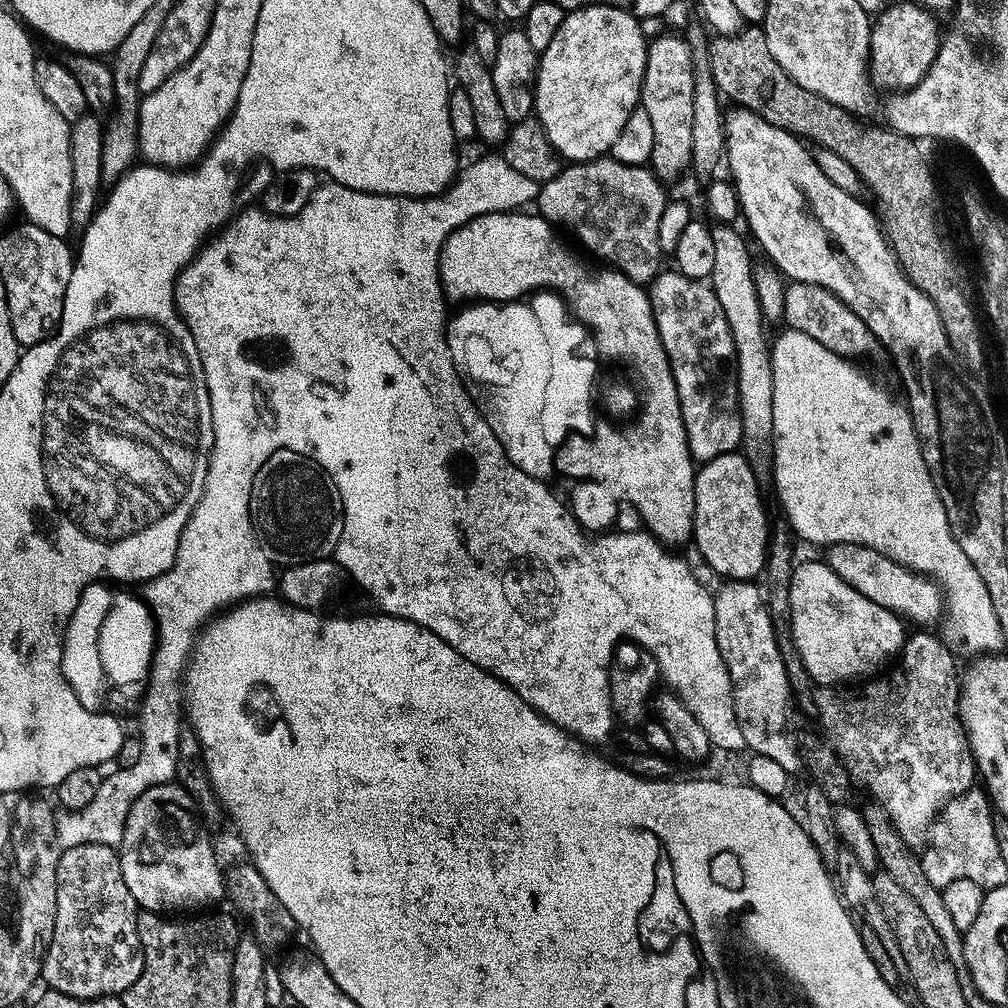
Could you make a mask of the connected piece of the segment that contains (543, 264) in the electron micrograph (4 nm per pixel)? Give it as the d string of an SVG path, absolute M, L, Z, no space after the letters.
M517 210L515 212L495 212L494 214L486 214L474 218L470 222L466 222L458 230L454 230L454 234L450 234L444 243L444 249L440 252L440 283L444 285L444 294L449 301L462 300L460 302L509 302L519 300L527 297L529 294L535 294L541 290L555 290L557 293L563 295L565 301L570 305L570 311L585 328L588 329L591 337L596 342L596 351L601 357L605 356L608 360L621 360L624 364L629 364L630 367L636 371L636 376L640 379L639 391L642 393L642 407L639 409L640 421L637 422L633 428L628 428L625 432L615 432L614 429L608 428L601 434L597 440L587 440L587 435L572 434L568 439L560 445L555 451L555 471L561 472L581 472L579 475L586 480L593 480L602 486L609 488L611 492L617 496L621 501L630 503L638 508L638 513L641 514L643 520L643 527L651 532L661 544L665 546L673 546L672 544L684 544L693 539L692 535L692 519L694 518L694 482L696 481L696 473L698 471L697 465L692 465L694 460L694 453L688 443L688 435L686 434L686 426L682 418L682 406L678 398L678 386L676 385L676 374L673 372L666 350L662 346L662 338L658 334L658 326L654 322L654 314L652 313L652 303L648 297L648 292L645 291L641 285L636 284L630 278L626 278L626 274L616 271L611 266L601 267L600 280L596 277L596 272L592 268L587 268L578 257L572 252L567 252L566 249L560 245L560 240L555 236L553 225L549 224L543 216L533 214L527 216L529 213L524 210Z

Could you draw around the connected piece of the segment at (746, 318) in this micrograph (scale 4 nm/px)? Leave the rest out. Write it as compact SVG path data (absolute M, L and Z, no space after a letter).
M717 223L711 227L714 238L714 270L710 283L718 302L722 305L734 338L736 355L736 392L739 394L739 412L742 418L741 451L754 470L757 480L766 482L772 476L772 437L773 430L773 370L771 345L766 340L766 321L761 314L757 290L754 287L753 267L745 240L727 223Z

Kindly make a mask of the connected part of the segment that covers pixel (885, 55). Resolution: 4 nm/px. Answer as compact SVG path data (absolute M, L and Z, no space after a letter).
M889 3L875 17L869 42L868 70L871 83L877 89L907 90L917 84L930 70L936 53L940 51L942 37L936 29L937 17L921 8L919 3Z

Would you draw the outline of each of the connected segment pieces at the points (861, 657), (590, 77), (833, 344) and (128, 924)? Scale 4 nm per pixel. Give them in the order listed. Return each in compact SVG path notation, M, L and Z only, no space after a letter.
M820 560L800 561L793 567L791 576L789 627L792 628L792 643L799 652L808 675L817 684L846 684L855 680L866 680L877 675L884 664L892 658L897 659L904 648L908 632L899 616L885 607L871 602L864 594L842 582L829 565Z
M600 2L594 8L577 8L565 15L562 26L558 26L558 34L554 34L554 42L543 49L536 69L535 119L552 144L552 151L568 162L598 160L611 153L614 142L618 142L618 134L622 134L622 126L626 126L626 118L637 111L640 104L640 87L646 70L648 50L642 46L642 40L640 44L637 17L623 8L611 8L607 2Z
M789 283L784 290L784 319L783 323L788 328L798 330L802 334L810 334L822 346L828 350L845 358L857 358L863 352L868 352L874 348L874 337L872 332L865 326L864 320L855 316L852 311L839 300L833 292L828 292L825 288L819 288L813 284Z
M83 844L73 848L65 848L61 851L58 870L56 871L56 917L52 927L52 935L48 937L48 943L44 950L44 958L40 961L40 980L43 981L51 991L61 992L67 996L73 996L79 1000L98 1000L102 996L113 998L123 997L134 982L138 982L138 974L144 969L144 951L140 949L140 935L138 934L138 905L135 898L130 894L126 886L126 879L123 877L123 868L120 865L121 853L111 844Z

